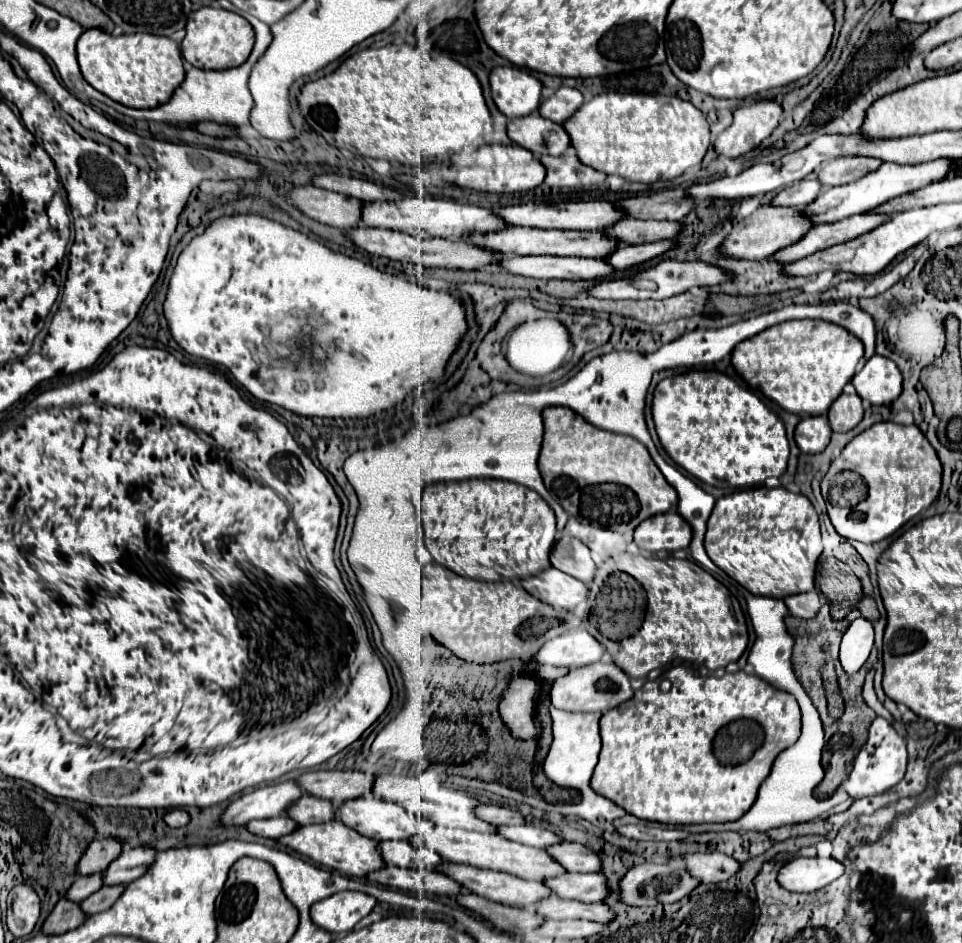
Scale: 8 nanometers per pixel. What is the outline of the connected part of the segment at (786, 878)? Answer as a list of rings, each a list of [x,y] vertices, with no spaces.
[[[794,858],[778,874],[780,886],[790,892],[814,892],[844,874],[844,864],[834,858]]]

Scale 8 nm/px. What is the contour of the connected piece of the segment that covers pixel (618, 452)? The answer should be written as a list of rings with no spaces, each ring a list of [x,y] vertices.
[[[550,406],[542,412],[544,442],[538,458],[544,486],[560,506],[580,520],[614,532],[634,532],[646,518],[676,510],[676,490],[654,464],[644,444],[632,436],[592,426],[570,408]]]

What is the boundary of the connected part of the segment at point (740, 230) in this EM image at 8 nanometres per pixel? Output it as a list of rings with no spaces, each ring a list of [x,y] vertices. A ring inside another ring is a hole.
[[[760,206],[756,212],[752,212],[748,218],[734,224],[732,232],[724,240],[724,254],[732,258],[746,258],[746,260],[764,260],[776,254],[778,250],[796,244],[800,238],[806,236],[806,232],[814,228],[812,218],[804,214],[804,210],[788,208],[788,206]]]

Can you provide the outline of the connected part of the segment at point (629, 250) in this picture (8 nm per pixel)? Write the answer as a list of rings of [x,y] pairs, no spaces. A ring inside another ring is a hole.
[[[660,240],[660,242],[650,242],[650,244],[638,244],[638,246],[630,246],[630,244],[622,244],[612,256],[608,256],[606,260],[616,266],[618,270],[624,268],[632,268],[638,264],[644,264],[648,260],[654,260],[658,256],[662,256],[664,252],[676,248],[674,240]]]

